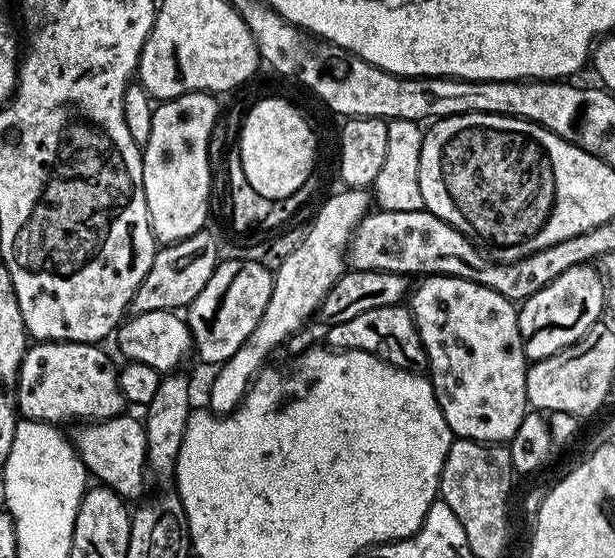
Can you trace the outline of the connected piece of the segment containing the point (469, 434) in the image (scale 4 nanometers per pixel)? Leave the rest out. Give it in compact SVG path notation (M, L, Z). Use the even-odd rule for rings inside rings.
M424 276L415 284L418 285L416 285L415 288L413 285L412 291L408 296L408 307L411 315L414 316L416 330L420 334L420 342L426 351L430 385L434 387L436 402L448 422L451 433L459 440L475 440L481 444L505 445L514 437L516 430L520 430L520 422L524 422L528 411L526 402L526 370L528 361L524 354L522 339L520 338L518 308L516 307L515 301L504 298L500 294L496 294L496 290L492 290L488 286L480 286L476 282L468 282L464 278L456 278L455 276Z

